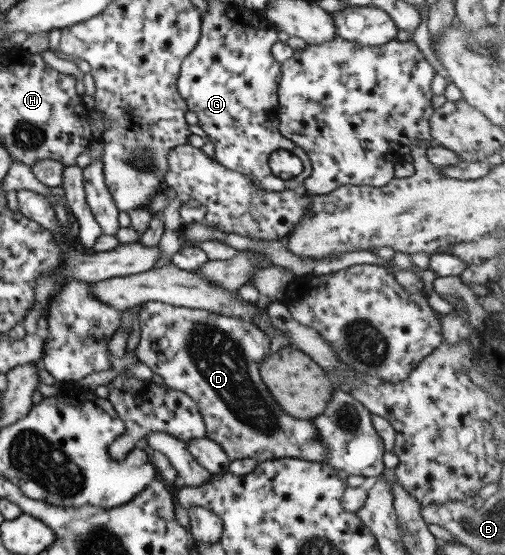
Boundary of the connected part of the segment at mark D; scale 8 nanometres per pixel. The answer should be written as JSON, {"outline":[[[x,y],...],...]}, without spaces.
{"outline":[[[146,301],[143,306],[139,315],[141,339],[135,350],[137,359],[158,374],[168,388],[180,390],[194,399],[206,424],[207,439],[218,443],[230,460],[256,458],[257,462],[263,462],[291,457],[328,464],[326,455],[329,450],[321,441],[314,422],[284,412],[261,379],[260,363],[270,355],[271,340],[257,325],[234,317],[220,317],[205,310],[178,308],[156,301]]]}

